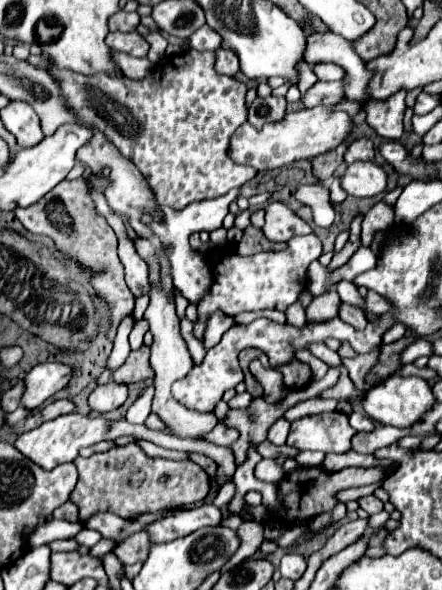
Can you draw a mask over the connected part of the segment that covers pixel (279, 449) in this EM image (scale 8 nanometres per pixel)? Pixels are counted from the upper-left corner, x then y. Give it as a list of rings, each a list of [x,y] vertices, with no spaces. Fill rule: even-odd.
[[[264,440],[260,446],[258,446],[258,452],[264,456],[264,458],[278,458],[278,456],[286,456],[286,458],[296,458],[300,454],[300,450],[294,450],[292,446],[276,446],[272,444],[270,440]]]

